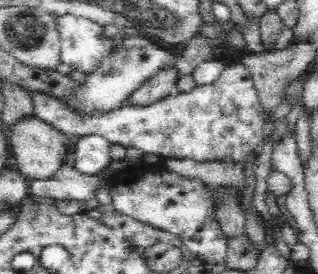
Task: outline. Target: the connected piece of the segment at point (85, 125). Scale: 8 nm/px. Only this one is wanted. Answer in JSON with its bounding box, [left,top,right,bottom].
[32,62,265,162]

